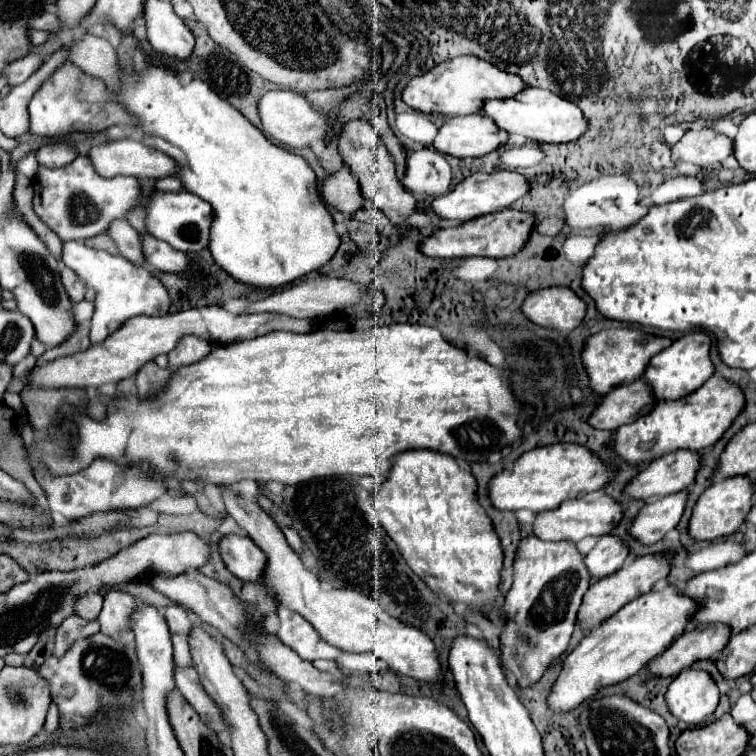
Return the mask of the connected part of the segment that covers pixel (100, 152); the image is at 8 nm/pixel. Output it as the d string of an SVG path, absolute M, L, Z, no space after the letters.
M113 140L105 146L95 146L89 152L95 170L105 176L135 176L135 178L165 178L177 176L177 162L163 152L145 146L139 140Z

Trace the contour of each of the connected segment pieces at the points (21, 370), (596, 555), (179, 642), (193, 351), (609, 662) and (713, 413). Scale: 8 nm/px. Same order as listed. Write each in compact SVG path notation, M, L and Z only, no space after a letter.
M30 353L25 359L23 359L20 363L18 363L17 366L13 368L13 375L18 377L24 376L27 371L36 365L36 362L37 358Z
M605 534L599 538L597 546L585 556L585 564L591 572L591 576L609 576L617 572L625 558L629 556L629 546L615 534Z
M171 634L173 642L173 656L177 666L191 666L191 654L189 654L189 644L185 634Z
M185 336L173 352L169 352L169 370L177 372L181 366L189 366L193 362L203 360L211 352L211 344L199 340L195 336Z
M671 584L661 592L651 590L627 602L619 612L593 628L567 656L563 670L551 688L549 706L553 710L571 710L591 698L599 688L617 684L637 674L649 660L665 652L665 648L669 648L669 644L685 632L689 612L693 612L693 600L685 600L679 588Z
M713 376L697 392L681 400L663 400L655 406L651 414L621 426L615 432L611 446L617 450L621 458L633 464L651 462L653 458L669 454L677 448L705 450L713 446L717 440L721 440L725 430L743 412L743 408L745 408L745 394L741 386L721 376Z

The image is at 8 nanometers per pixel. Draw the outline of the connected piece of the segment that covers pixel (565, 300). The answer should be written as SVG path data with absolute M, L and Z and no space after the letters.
M551 286L531 292L521 310L539 326L569 334L583 322L587 314L587 302L569 286Z

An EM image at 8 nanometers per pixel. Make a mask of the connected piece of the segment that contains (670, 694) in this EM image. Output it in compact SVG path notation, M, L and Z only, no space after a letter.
M685 668L681 670L665 694L669 710L687 724L703 724L719 704L719 688L709 672Z

